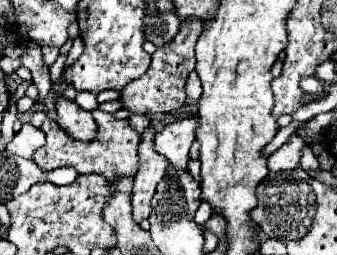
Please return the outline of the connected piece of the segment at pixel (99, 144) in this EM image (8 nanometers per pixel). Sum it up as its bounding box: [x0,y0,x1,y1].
[33,108,139,179]

